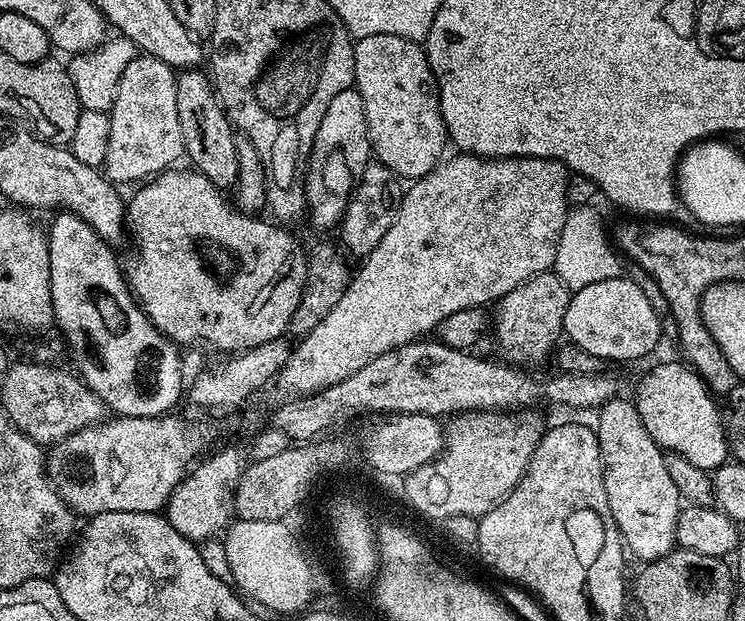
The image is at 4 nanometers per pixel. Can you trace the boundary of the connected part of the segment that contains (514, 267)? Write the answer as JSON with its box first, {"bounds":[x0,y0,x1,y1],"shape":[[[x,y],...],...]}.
{"bounds":[274,155,570,398],"shape":[[[449,155],[443,162],[437,164],[434,170],[430,170],[425,176],[413,180],[407,185],[405,194],[400,199],[394,223],[390,226],[390,230],[386,230],[382,242],[378,242],[378,246],[374,246],[374,250],[369,256],[363,257],[361,264],[364,265],[357,272],[355,269],[338,306],[334,306],[334,310],[330,310],[330,314],[326,314],[326,318],[322,318],[322,322],[318,322],[318,326],[314,326],[314,330],[307,332],[293,347],[291,358],[286,362],[286,366],[280,368],[274,381],[275,387],[278,386],[285,392],[285,397],[303,398],[311,396],[313,392],[321,392],[323,388],[334,386],[338,382],[350,378],[350,374],[362,370],[362,366],[366,366],[366,362],[370,362],[378,354],[386,354],[390,349],[408,344],[411,340],[427,337],[450,314],[456,314],[467,308],[484,308],[495,305],[506,294],[510,294],[510,290],[522,286],[522,282],[534,278],[540,272],[549,271],[555,265],[558,238],[562,238],[562,222],[566,222],[570,207],[567,194],[570,173],[564,167],[564,163],[560,160],[547,160],[533,156],[507,156],[498,160],[487,156],[455,155]]]}

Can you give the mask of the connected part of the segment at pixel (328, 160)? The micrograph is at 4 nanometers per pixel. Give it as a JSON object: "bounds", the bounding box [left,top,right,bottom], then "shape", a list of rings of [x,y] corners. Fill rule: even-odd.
{"bounds":[303,87,370,229],"shape":[[[355,87],[345,90],[330,102],[330,110],[322,118],[322,126],[318,126],[318,134],[314,138],[312,153],[308,156],[306,171],[303,173],[304,193],[308,199],[307,219],[312,220],[316,228],[335,229],[344,217],[348,199],[352,197],[354,187],[354,169],[369,163],[370,145],[368,143],[368,127],[366,126],[366,110],[362,106],[362,98]]]}

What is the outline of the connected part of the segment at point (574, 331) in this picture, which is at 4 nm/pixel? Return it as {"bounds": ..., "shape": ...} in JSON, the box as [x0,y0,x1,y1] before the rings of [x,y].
{"bounds":[563,274,660,362],"shape":[[[621,274],[614,278],[606,278],[606,282],[593,282],[591,286],[582,286],[582,290],[572,292],[566,310],[564,311],[564,331],[563,335],[571,343],[578,345],[586,354],[594,354],[599,360],[611,362],[611,360],[640,360],[643,356],[648,356],[656,348],[656,343],[660,340],[660,316],[656,313],[656,308],[652,305],[652,300],[635,284],[632,280],[627,280],[627,275]]]}

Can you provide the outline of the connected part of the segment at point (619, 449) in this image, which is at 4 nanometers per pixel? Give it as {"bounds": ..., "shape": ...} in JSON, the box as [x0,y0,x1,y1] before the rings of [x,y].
{"bounds":[594,398,682,562],"shape":[[[617,398],[608,400],[598,409],[600,416],[594,421],[600,457],[604,463],[604,485],[606,486],[606,502],[612,511],[612,523],[620,531],[624,547],[640,559],[640,562],[657,560],[668,555],[677,547],[676,523],[682,507],[682,497],[678,486],[670,479],[666,471],[665,453],[650,438],[646,426],[642,426],[642,418],[638,414],[635,403],[631,399]]]}

